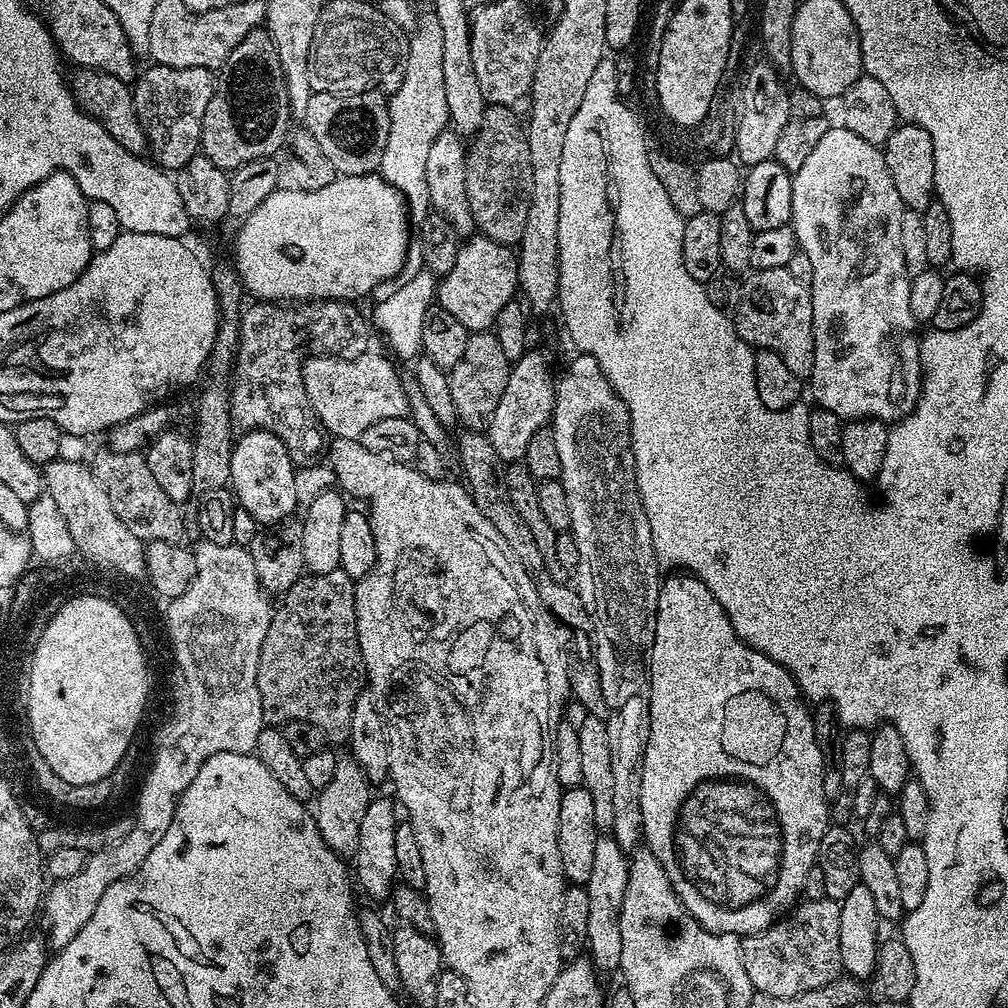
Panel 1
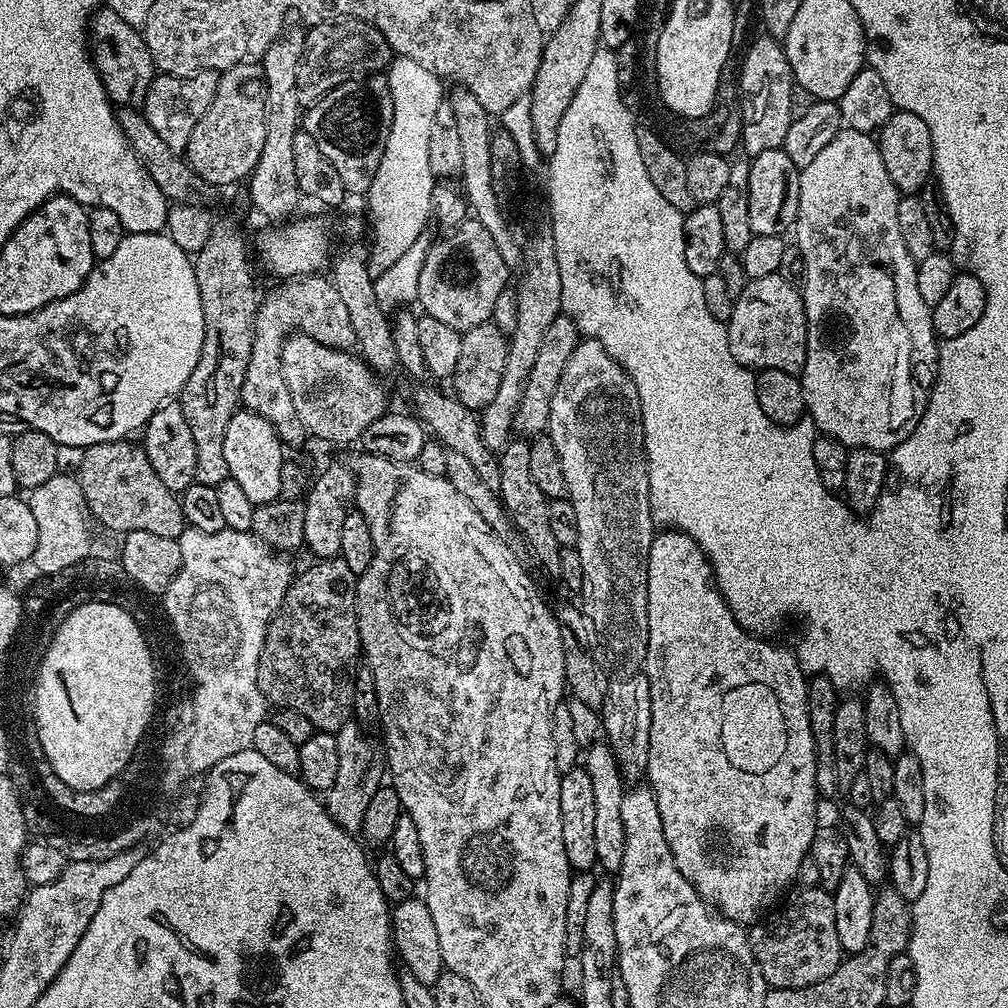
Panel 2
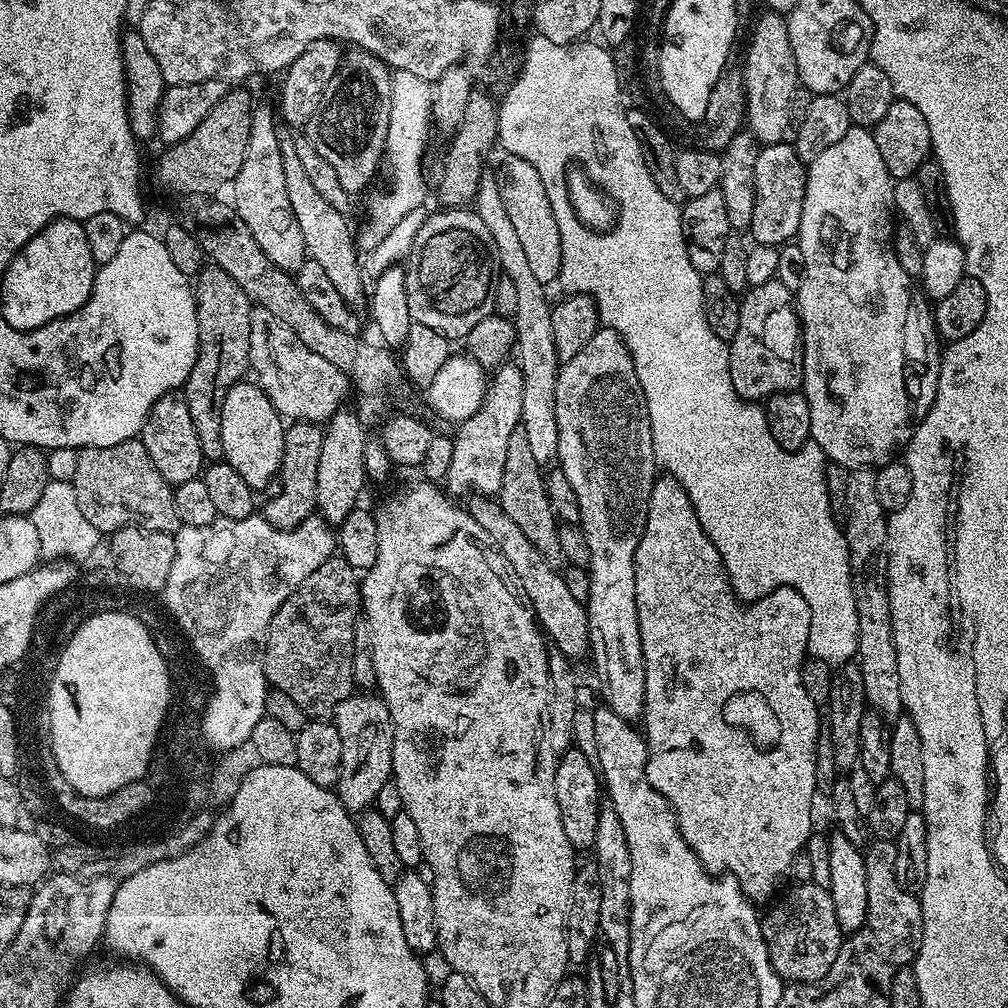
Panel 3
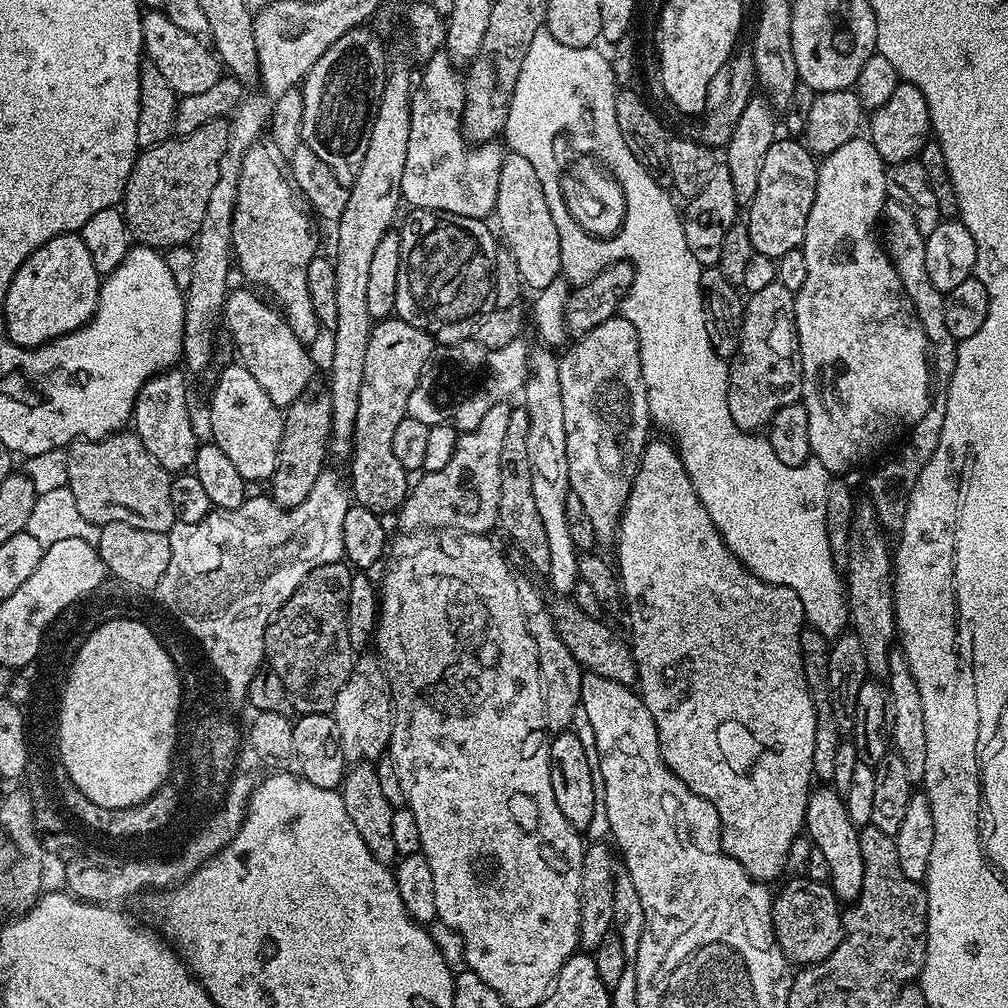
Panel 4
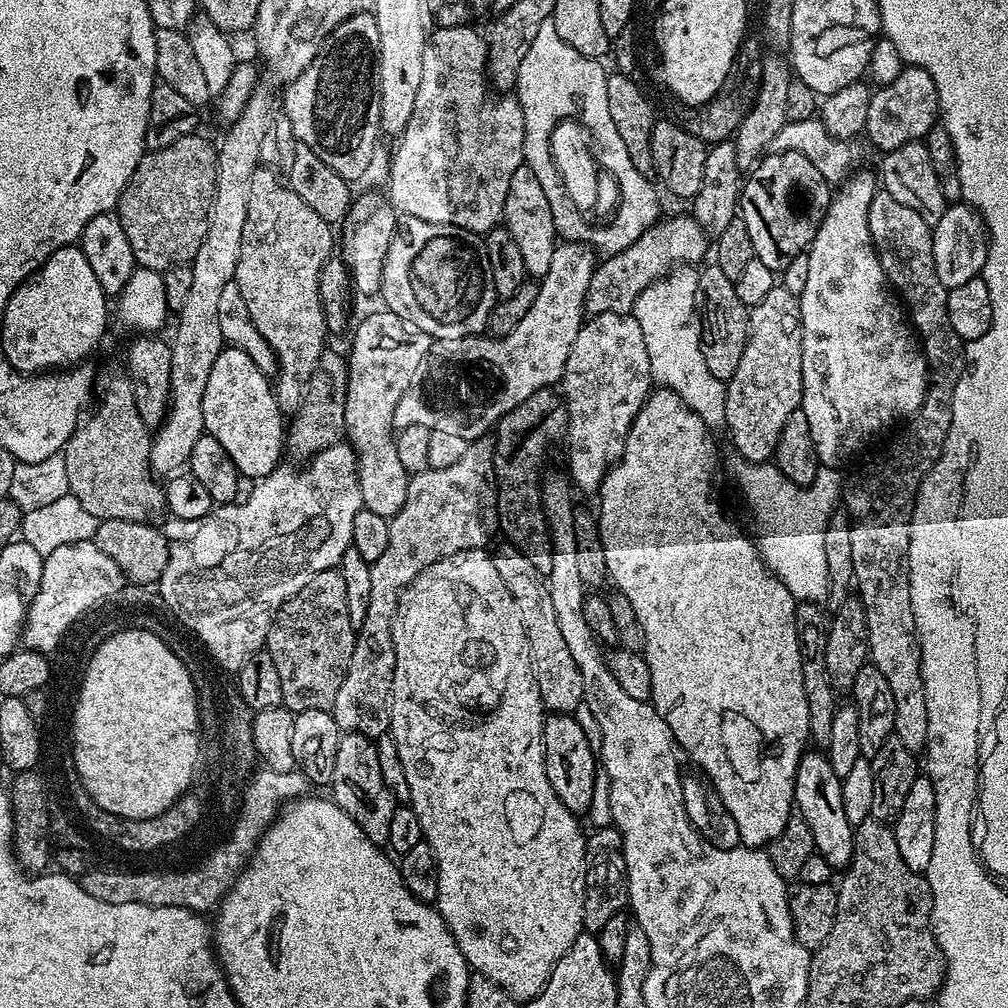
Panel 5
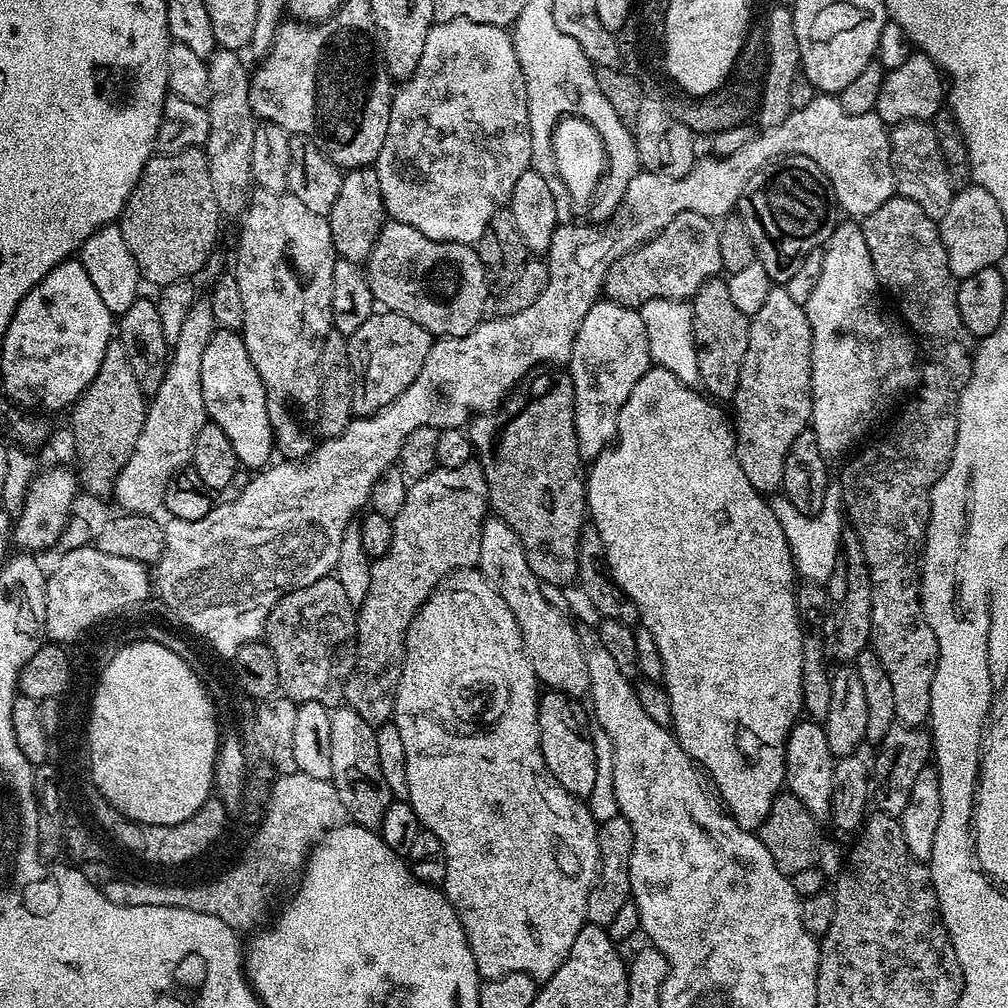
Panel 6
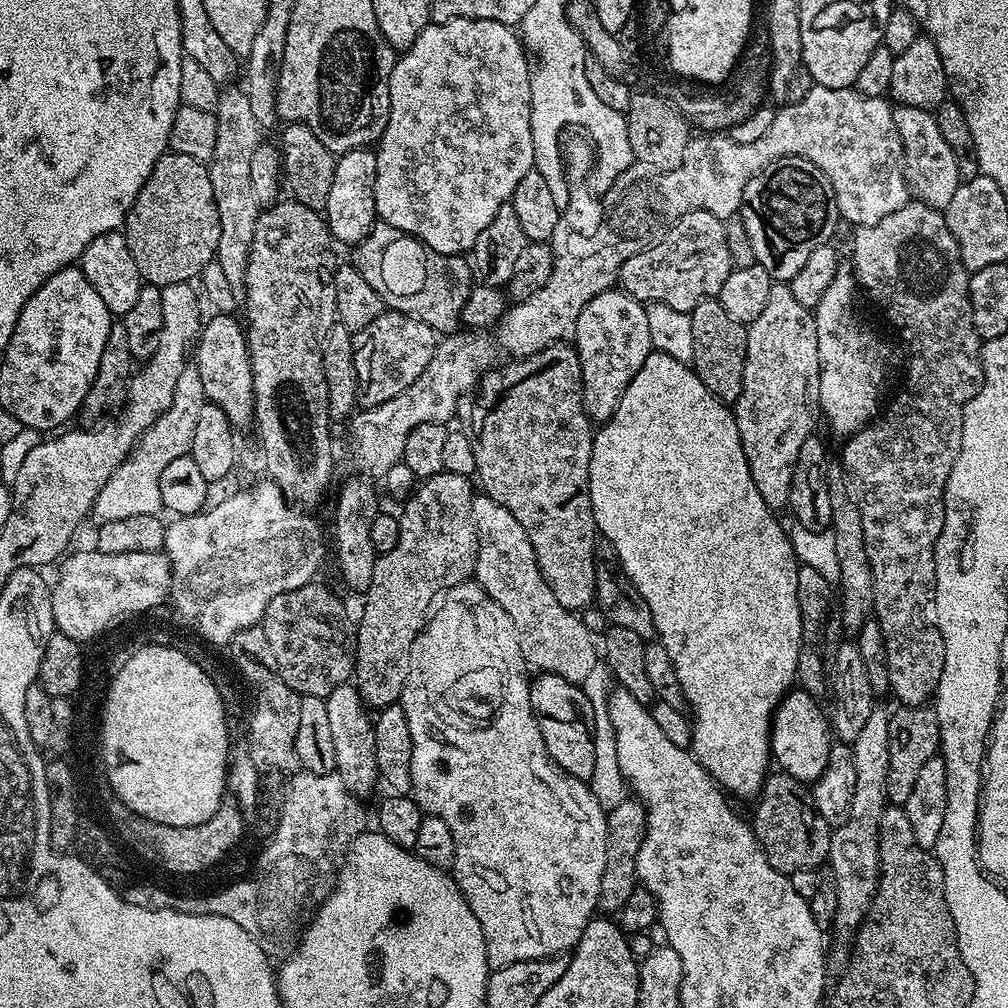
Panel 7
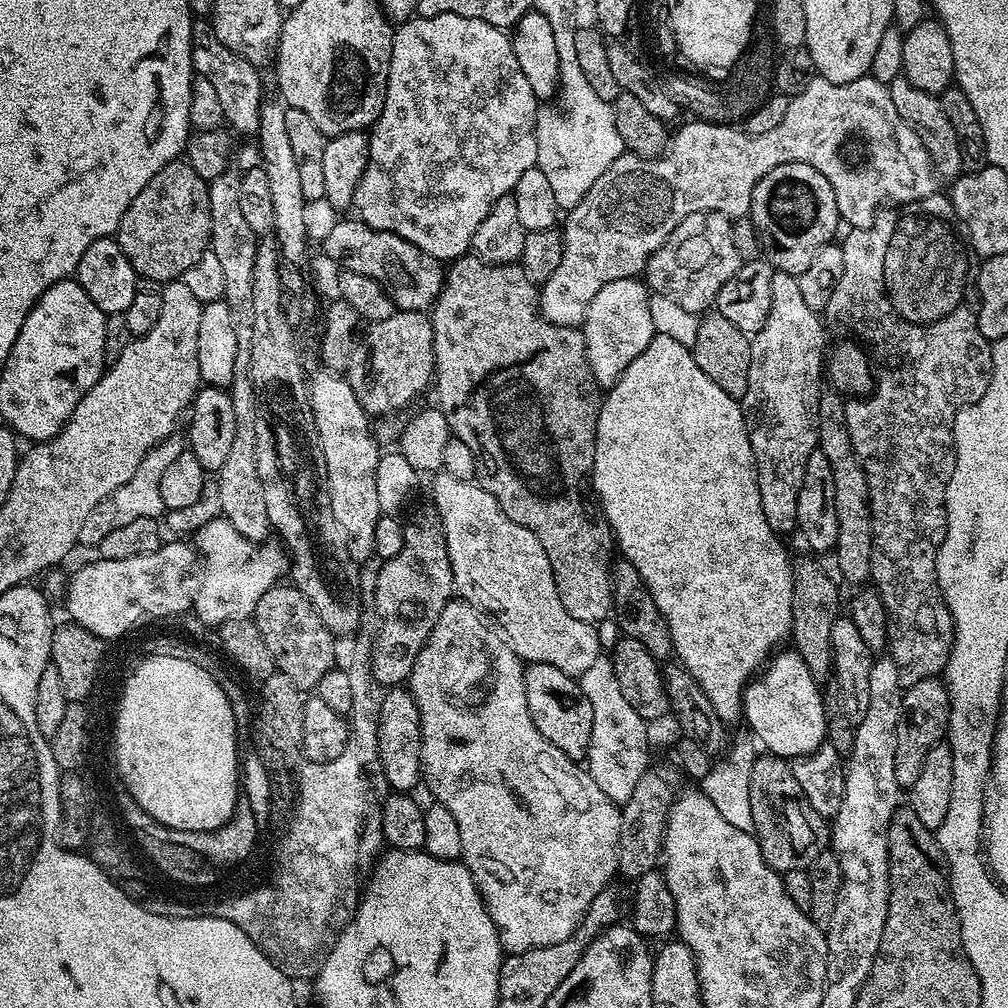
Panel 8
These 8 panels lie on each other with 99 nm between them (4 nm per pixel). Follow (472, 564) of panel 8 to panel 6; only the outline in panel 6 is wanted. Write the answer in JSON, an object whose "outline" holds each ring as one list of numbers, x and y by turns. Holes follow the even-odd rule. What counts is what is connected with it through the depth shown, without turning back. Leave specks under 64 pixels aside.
{"outline":[[485,519,478,568,491,584,500,589,500,596,506,602,506,606,510,606,518,622,518,630,522,634,524,652,528,656,537,681,545,689,554,692,561,692,573,698,587,697,588,671,577,625,572,625,573,621,563,612,564,617,544,597,545,589,534,574,534,570,530,570,530,562,526,562,526,554,522,550,518,534,514,534,514,530,505,520]]}

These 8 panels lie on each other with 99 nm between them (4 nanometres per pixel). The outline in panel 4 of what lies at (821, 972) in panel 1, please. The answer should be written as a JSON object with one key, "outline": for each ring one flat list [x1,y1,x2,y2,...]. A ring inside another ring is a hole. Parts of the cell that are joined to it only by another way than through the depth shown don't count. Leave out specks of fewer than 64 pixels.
{"outline":[[792,878,772,902,772,925,778,946,789,961,796,966,817,964,830,954,844,940,844,918,841,901,837,900,831,888,822,880]]}

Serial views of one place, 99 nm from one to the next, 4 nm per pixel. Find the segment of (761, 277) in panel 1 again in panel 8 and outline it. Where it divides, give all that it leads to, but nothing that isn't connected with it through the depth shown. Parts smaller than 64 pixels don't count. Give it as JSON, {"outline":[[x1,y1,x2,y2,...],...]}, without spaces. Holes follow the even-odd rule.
{"outline":[[773,271,770,291,770,314,766,317,766,326,762,326,762,330,758,330,751,337,750,374,748,375,746,394,742,397,742,407,744,409,746,430,750,438,750,446,754,450,754,458,756,459,758,490,762,494,762,514,766,514,766,522,770,522,770,530,774,530,778,534,785,534,784,532,795,533,797,531,796,515,798,514,798,490,802,490,802,477,806,474,806,461,810,458,810,454,814,454,818,451,818,445,820,443,818,406,820,405,820,394,822,391,820,376,822,380,822,373,826,368,826,348,824,352,824,328,820,325,821,317,814,310,810,310,810,306,806,306,806,301,802,299,802,293,796,281,796,277,786,274,785,272]]}

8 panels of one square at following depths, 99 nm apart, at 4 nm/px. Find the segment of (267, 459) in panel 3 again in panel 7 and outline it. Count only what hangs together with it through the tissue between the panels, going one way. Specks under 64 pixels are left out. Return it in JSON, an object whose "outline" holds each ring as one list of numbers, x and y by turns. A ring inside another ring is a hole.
{"outline":[[216,314,213,320,203,325,194,344,194,366,202,378,207,403,217,404,230,418,232,426,241,430,253,423,256,415,254,402,254,378,248,357,248,338,245,329,232,314]]}

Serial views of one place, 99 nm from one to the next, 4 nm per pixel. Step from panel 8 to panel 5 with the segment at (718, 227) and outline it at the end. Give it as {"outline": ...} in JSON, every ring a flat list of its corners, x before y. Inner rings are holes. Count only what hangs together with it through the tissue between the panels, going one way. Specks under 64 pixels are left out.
{"outline":[[690,214,684,216,672,216,661,219,659,222,647,228,633,244,626,246,620,252,614,252,605,255,603,259,597,263,592,270,590,278,590,286,586,286,586,302,584,303,584,311,589,317,597,316,598,314,622,314,629,315,635,309,638,302,638,294,642,294,642,290,646,290,656,280,662,279,672,271,674,266,688,265,696,266,705,259,704,255,709,255,710,237,707,232,702,230,702,226,698,226,698,222]]}

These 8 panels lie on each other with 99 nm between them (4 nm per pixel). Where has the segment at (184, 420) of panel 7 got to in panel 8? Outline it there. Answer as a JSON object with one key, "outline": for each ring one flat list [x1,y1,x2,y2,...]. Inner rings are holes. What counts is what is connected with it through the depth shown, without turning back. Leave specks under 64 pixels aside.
{"outline":[[173,434,167,436,161,444,155,444,138,462,138,470,130,474,130,482,122,482,114,494,102,498,94,510,90,510,90,518,82,522,79,543,92,544,98,546,106,534,111,534,114,530,119,530,122,526,127,526,129,522,134,522,138,518,160,518,165,515,166,509,162,502,162,474,166,474,167,468,186,450,186,440,183,435]]}

